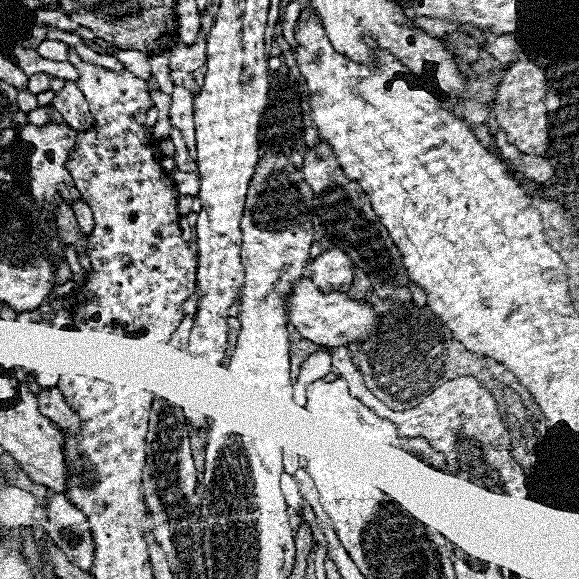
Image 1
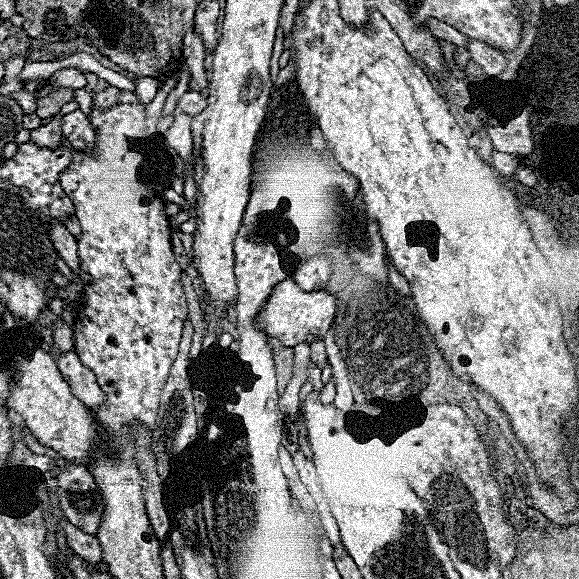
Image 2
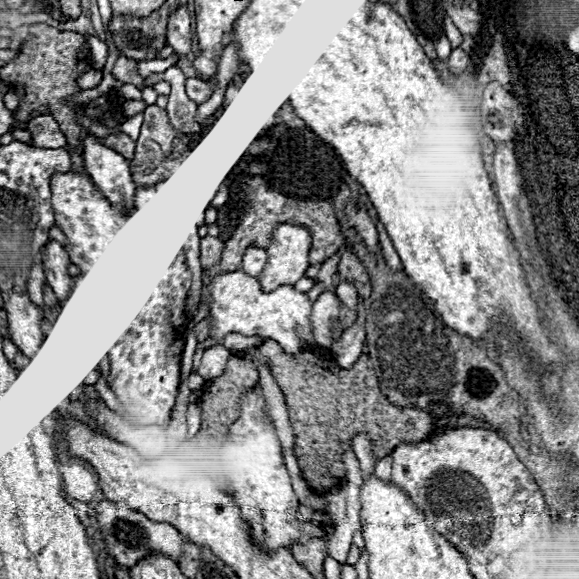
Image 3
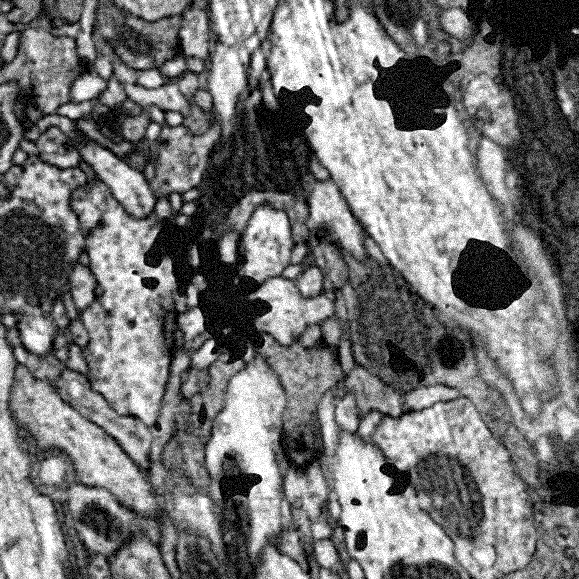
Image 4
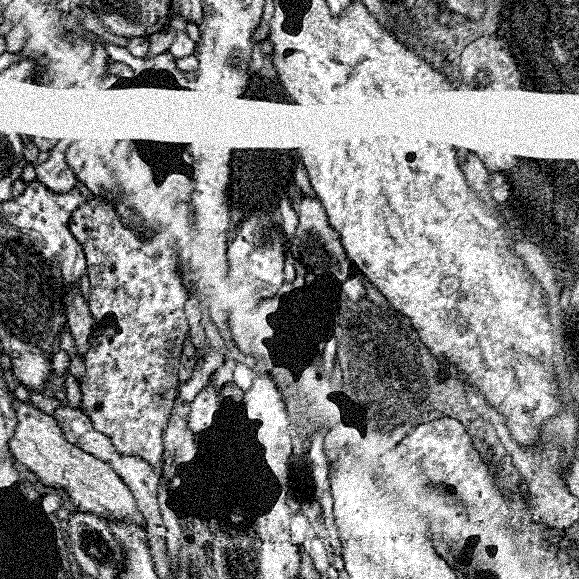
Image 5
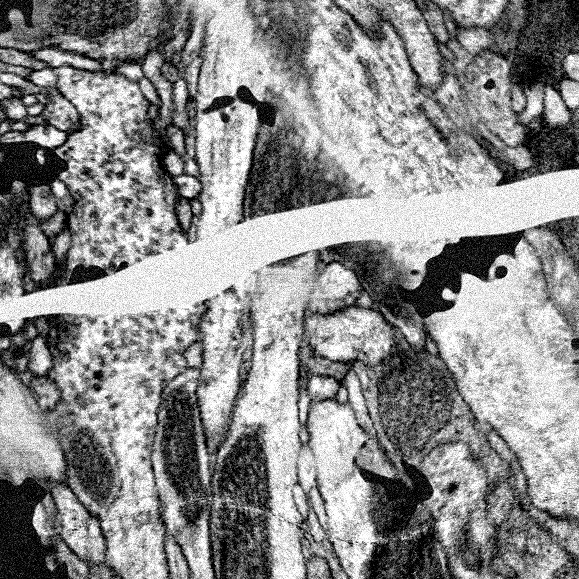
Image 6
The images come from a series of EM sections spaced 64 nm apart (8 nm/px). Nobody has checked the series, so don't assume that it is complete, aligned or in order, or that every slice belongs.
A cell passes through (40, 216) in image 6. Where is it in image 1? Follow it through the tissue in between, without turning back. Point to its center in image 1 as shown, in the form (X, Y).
(68, 229)

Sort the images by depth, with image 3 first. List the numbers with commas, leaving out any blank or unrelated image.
3, 4, 5, 2, 1, 6

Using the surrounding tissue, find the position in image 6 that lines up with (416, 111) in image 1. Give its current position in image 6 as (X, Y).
(394, 68)

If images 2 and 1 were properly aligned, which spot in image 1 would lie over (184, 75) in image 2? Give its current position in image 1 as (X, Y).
(179, 52)

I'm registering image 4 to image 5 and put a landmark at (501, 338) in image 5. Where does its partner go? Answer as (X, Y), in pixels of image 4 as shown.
(510, 321)

